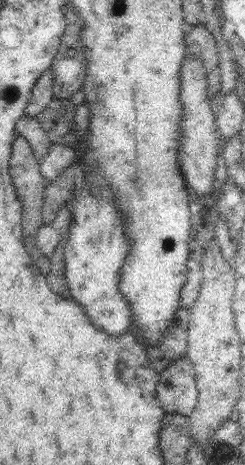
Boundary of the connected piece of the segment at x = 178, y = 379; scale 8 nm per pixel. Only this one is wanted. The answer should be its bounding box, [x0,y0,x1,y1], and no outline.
[156,355,198,417]

